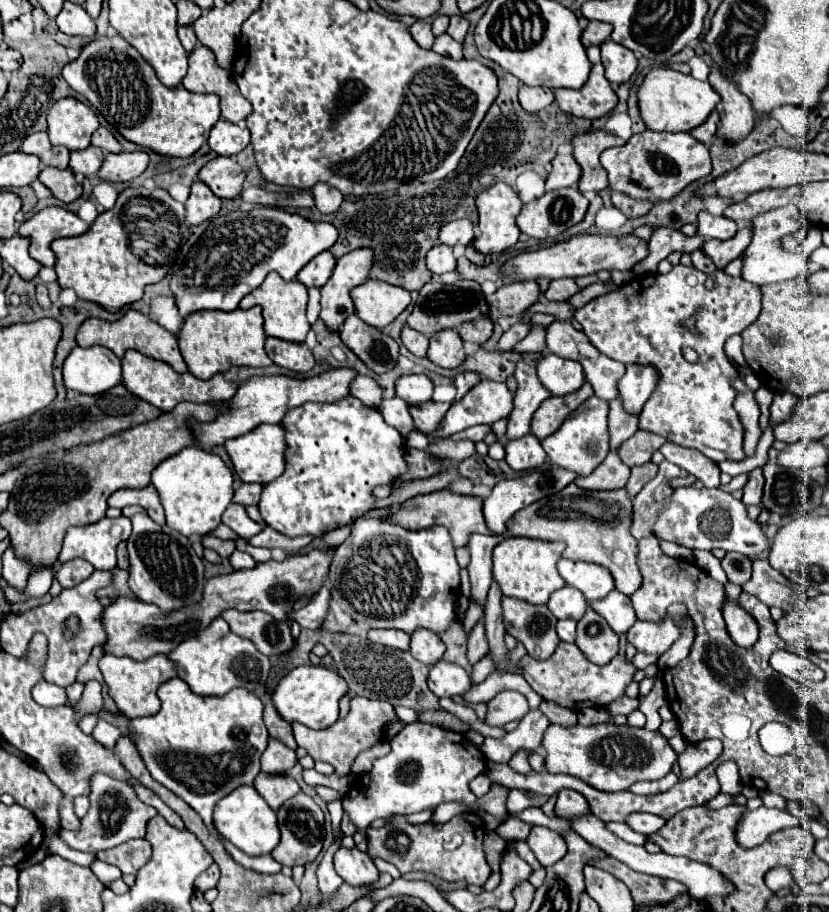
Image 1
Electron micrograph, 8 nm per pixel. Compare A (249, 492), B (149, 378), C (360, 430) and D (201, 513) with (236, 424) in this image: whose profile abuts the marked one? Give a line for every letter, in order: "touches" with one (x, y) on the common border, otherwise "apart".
A: apart
B: touches (233, 395)
C: touches (314, 401)
D: touches (202, 448)

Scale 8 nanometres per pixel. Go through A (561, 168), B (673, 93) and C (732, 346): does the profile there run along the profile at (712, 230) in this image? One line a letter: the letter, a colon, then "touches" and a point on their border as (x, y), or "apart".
A: apart
B: apart
C: apart

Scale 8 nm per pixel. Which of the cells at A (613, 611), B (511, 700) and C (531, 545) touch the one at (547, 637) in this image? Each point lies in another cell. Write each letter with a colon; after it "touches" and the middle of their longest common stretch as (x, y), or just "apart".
A: apart
B: apart
C: touches (524, 600)

